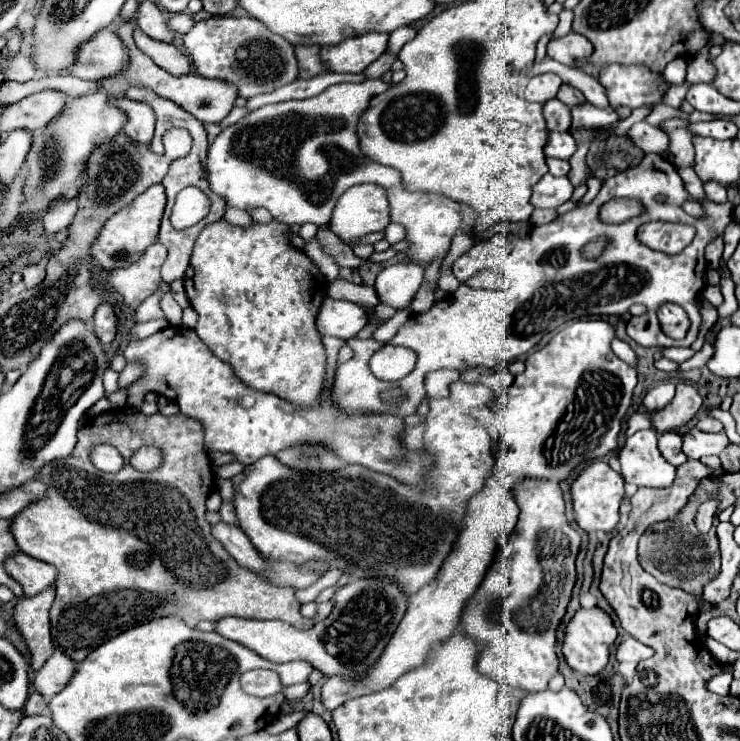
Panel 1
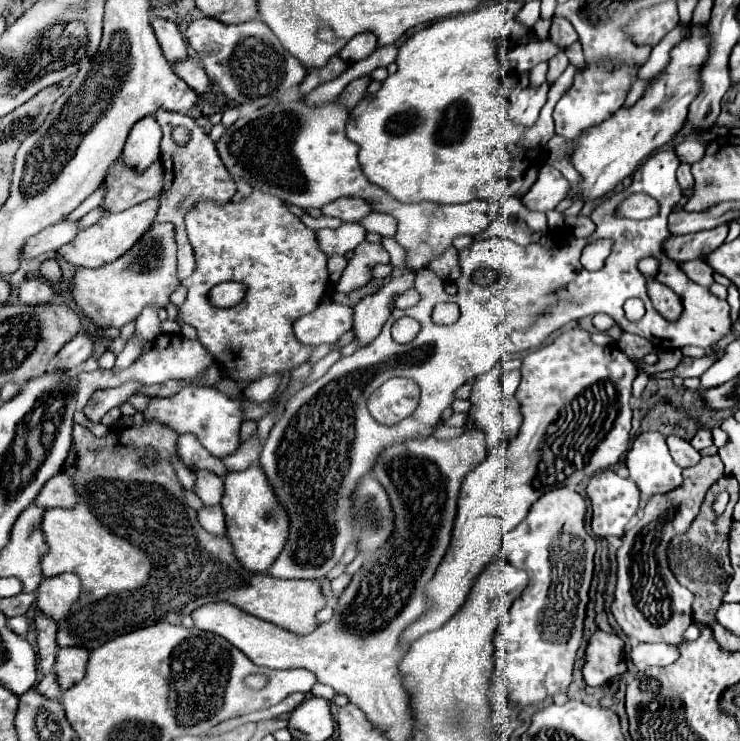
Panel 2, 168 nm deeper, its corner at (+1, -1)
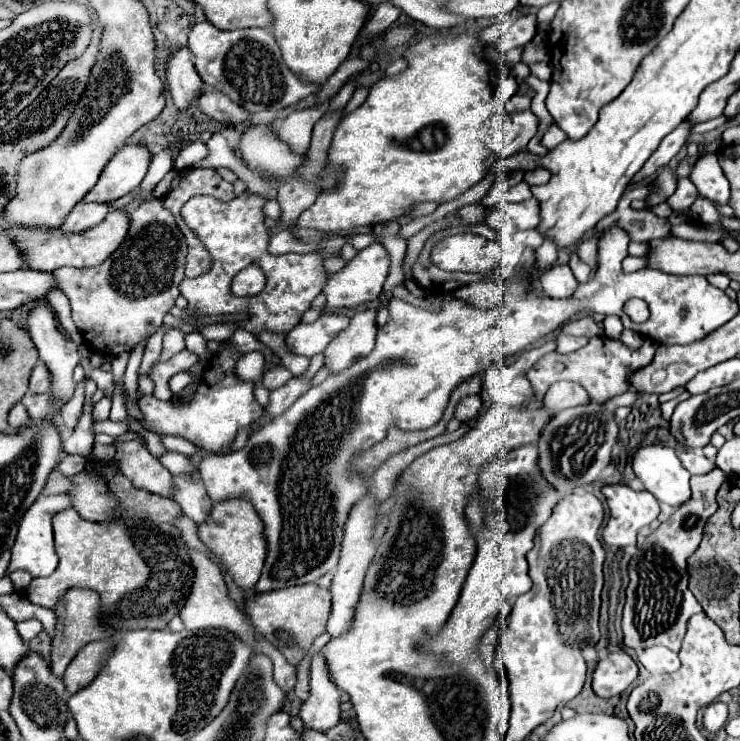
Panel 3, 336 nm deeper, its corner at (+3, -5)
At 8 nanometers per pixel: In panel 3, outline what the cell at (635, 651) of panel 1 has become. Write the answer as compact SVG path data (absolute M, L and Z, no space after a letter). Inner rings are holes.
M648 647L638 655L638 661L648 669L648 671L658 671L658 673L672 673L680 669L680 659L678 653L670 651L668 647Z

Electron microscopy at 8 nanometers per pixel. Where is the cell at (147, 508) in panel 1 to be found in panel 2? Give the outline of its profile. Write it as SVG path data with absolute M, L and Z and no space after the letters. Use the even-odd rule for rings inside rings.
M144 423L140 429L134 429L134 427L128 427L128 429L112 429L106 437L102 439L96 439L96 437L90 437L92 433L88 433L86 427L82 425L74 425L74 443L72 443L72 449L76 453L76 463L74 467L68 467L68 461L64 465L64 473L68 473L70 477L74 477L76 481L76 487L78 487L78 505L74 509L64 509L60 507L46 509L44 513L44 521L42 521L42 531L46 535L46 541L50 545L50 551L42 557L42 573L46 578L53 577L55 575L70 572L76 573L80 579L82 579L82 595L78 599L78 603L74 605L70 617L66 617L60 627L58 627L58 633L56 633L56 641L60 647L72 647L72 645L78 645L78 647L86 647L86 649L96 649L98 645L122 635L122 633L130 633L134 629L140 629L140 627L146 627L146 625L154 625L158 621L166 621L166 623L172 623L172 625L180 625L182 623L182 617L184 615L190 615L194 609L198 609L200 605L204 603L210 603L210 601L230 601L232 605L240 607L242 611L258 617L258 619L264 619L264 621L270 621L286 631L292 631L296 635L308 635L310 631L314 631L318 627L318 621L316 621L316 613L326 605L326 599L320 591L320 583L318 581L294 581L294 579L274 579L266 573L258 573L258 575L252 575L248 573L234 557L232 553L232 545L228 543L226 537L218 539L216 535L210 535L206 529L200 527L198 519L196 519L196 511L190 509L184 501L184 495L182 495L182 487L176 479L176 473L172 469L172 463L170 463L170 457L176 455L176 439L178 435L170 429L170 427L164 427L164 425L158 425L158 423ZM152 447L156 449L156 463L154 467L144 467L142 465L142 457L146 453L146 449Z

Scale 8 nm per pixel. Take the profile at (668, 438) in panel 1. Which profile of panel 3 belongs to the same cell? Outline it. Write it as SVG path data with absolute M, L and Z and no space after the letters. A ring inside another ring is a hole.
M686 449L684 453L680 453L678 459L682 467L688 469L692 475L706 475L716 467L716 463L712 459L706 459L700 449Z

